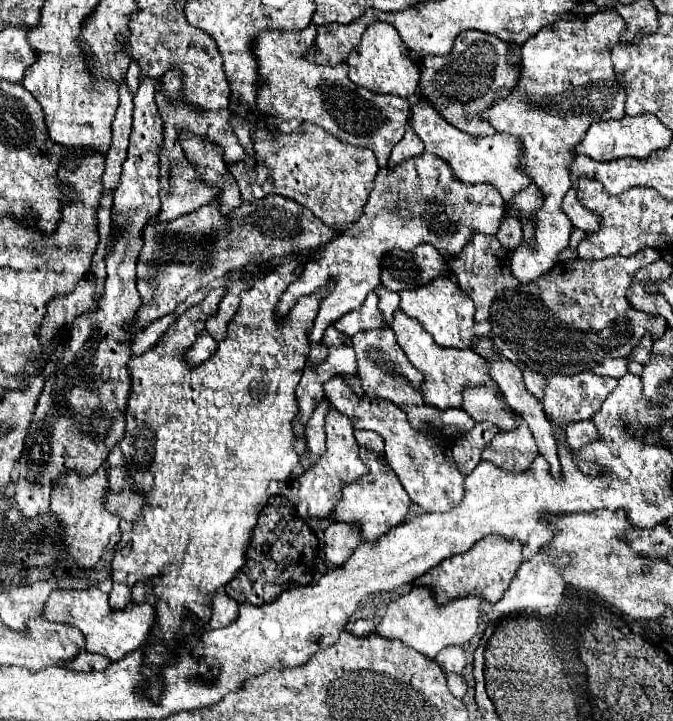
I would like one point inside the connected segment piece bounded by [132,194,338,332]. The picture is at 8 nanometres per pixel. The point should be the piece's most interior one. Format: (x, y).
(179, 257)

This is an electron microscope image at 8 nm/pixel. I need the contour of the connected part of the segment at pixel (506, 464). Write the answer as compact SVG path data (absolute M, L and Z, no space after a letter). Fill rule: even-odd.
M516 416L516 420L516 430L498 432L492 442L486 444L486 448L482 450L484 462L492 462L508 472L524 472L528 470L528 466L532 466L534 458L538 456L532 432L520 416Z

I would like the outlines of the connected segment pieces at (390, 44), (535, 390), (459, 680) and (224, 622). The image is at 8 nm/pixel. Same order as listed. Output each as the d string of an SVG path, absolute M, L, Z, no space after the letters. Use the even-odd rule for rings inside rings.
M372 22L368 30L362 34L360 46L356 46L348 56L348 78L370 92L378 94L396 94L400 98L410 98L418 92L420 82L420 58L412 54L402 42L402 38L396 34L396 28L388 22Z
M522 364L520 368L522 368L522 372L524 372L524 380L526 380L528 392L534 394L538 400L542 400L542 398L544 398L544 382L546 382L546 378L544 378L542 374L538 374L538 372L532 372L532 370L526 368L524 364Z
M448 674L448 688L456 698L462 698L466 694L466 680L458 674Z
M224 590L214 594L214 600L212 600L212 618L208 622L208 628L228 626L236 618L238 618L238 602L232 600Z

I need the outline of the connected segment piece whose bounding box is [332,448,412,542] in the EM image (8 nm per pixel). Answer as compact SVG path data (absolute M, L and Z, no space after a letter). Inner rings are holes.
M360 448L360 456L368 464L370 472L360 476L356 482L344 486L342 498L336 504L336 510L332 512L332 518L336 522L346 522L346 524L358 526L364 542L376 542L392 526L398 526L400 522L404 522L404 516L408 514L408 508L410 508L412 502L410 502L406 490L402 488L400 480L396 478L396 474L392 474L392 472L390 474L378 474L378 464L384 458L382 454L370 452L368 448Z

